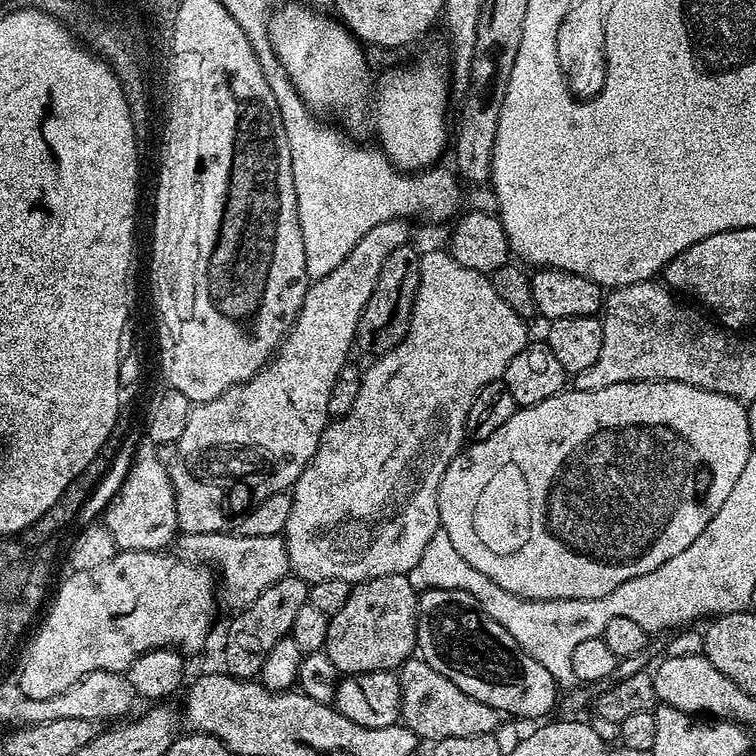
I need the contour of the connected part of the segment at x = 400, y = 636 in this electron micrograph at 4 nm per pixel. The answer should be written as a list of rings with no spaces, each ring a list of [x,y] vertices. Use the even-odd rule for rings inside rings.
[[[407,575],[403,576],[373,576],[371,580],[364,583],[357,583],[353,587],[350,598],[346,598],[346,606],[342,606],[342,610],[338,610],[338,614],[334,614],[328,621],[328,633],[326,634],[326,642],[323,651],[327,652],[330,662],[334,662],[337,673],[355,674],[358,672],[390,672],[399,669],[401,664],[413,659],[414,653],[417,651],[416,646],[416,601],[418,593],[412,589]]]

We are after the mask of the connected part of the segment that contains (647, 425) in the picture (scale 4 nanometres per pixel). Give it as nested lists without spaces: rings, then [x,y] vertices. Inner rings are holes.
[[[643,380],[637,384],[619,384],[618,386],[606,386],[606,390],[590,390],[589,392],[577,392],[575,390],[565,390],[546,398],[537,404],[517,407],[515,414],[510,418],[510,422],[502,422],[494,434],[485,440],[477,440],[469,443],[457,456],[452,459],[450,466],[446,466],[446,474],[440,479],[440,485],[436,491],[436,501],[438,502],[438,514],[440,515],[440,528],[450,534],[450,542],[454,542],[454,550],[474,566],[474,570],[486,574],[490,582],[498,582],[502,590],[506,590],[515,596],[521,596],[524,600],[585,600],[586,598],[602,598],[610,594],[610,590],[615,590],[617,586],[622,586],[622,582],[630,582],[630,578],[638,578],[642,574],[650,574],[650,570],[658,570],[662,562],[670,562],[674,554],[682,554],[706,526],[710,526],[710,518],[722,510],[722,502],[726,502],[730,490],[734,490],[734,482],[742,474],[743,468],[750,457],[754,455],[754,441],[750,438],[750,422],[748,421],[747,407],[741,401],[730,398],[726,394],[711,392],[705,388],[695,388],[682,382],[670,382],[669,380]]]

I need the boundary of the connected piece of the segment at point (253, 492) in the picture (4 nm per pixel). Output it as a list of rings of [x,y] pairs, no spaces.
[[[401,218],[382,222],[382,226],[369,230],[358,241],[358,246],[342,258],[337,269],[330,270],[326,278],[309,283],[308,293],[292,329],[286,333],[284,341],[276,349],[276,355],[265,364],[264,369],[254,374],[254,378],[218,394],[218,398],[193,407],[190,418],[186,418],[186,430],[182,430],[182,438],[176,441],[174,462],[170,467],[181,533],[225,531],[227,524],[224,523],[228,519],[229,523],[241,512],[247,512],[270,498],[270,494],[289,491],[302,470],[306,470],[330,423],[327,412],[330,392],[338,374],[345,371],[348,351],[353,351],[362,310],[366,302],[370,302],[370,294],[374,294],[374,282],[378,282],[382,262],[386,262],[394,250],[409,243],[408,224],[407,219]]]

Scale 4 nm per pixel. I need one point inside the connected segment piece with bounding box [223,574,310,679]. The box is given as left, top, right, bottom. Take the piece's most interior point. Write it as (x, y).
(255, 631)

